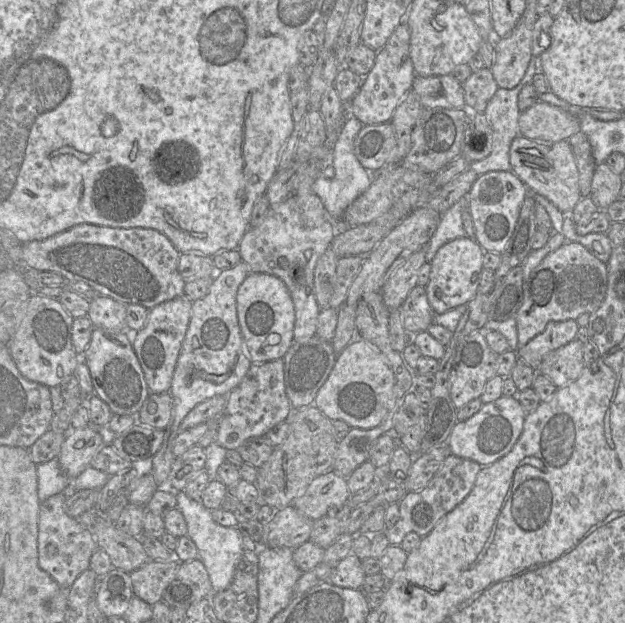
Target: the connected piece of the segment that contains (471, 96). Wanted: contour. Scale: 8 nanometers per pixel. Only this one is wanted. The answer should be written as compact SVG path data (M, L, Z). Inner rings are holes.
M484 67L472 72L470 77L462 84L466 109L469 112L483 113L499 88L490 69Z

